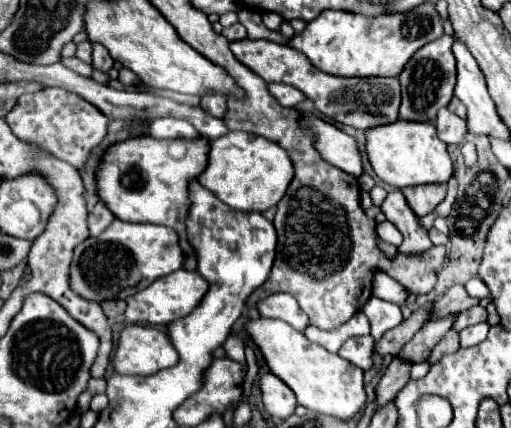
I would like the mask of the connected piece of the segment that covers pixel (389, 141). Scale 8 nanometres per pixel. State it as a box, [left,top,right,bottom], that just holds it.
[366,120,452,188]

